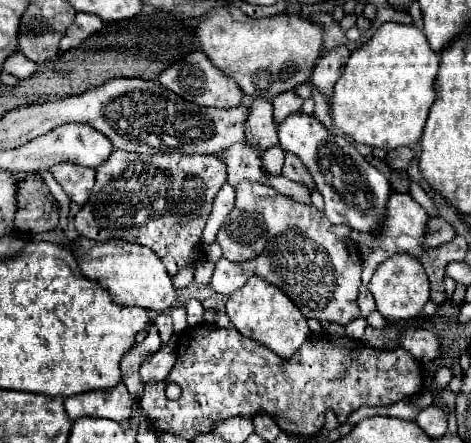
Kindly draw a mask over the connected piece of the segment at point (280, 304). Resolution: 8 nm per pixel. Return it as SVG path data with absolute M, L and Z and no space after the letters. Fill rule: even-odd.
M250 277L242 289L238 289L234 295L228 297L226 313L230 317L230 323L244 337L250 337L266 345L270 351L274 351L282 359L292 359L294 353L304 343L304 339L310 335L308 323L304 315L300 313L300 309L294 303L290 303L290 299L282 291L278 291L278 287L258 277Z

